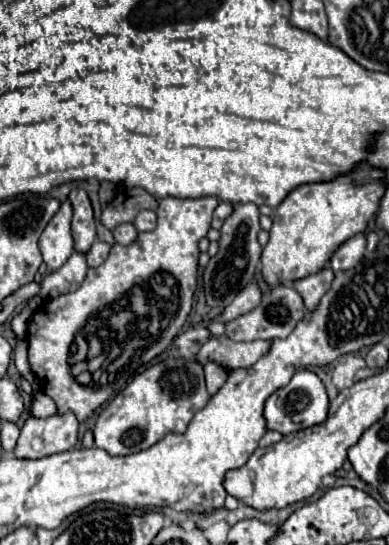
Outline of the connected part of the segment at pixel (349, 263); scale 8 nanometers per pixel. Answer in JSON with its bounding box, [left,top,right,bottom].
[330,234,366,272]

